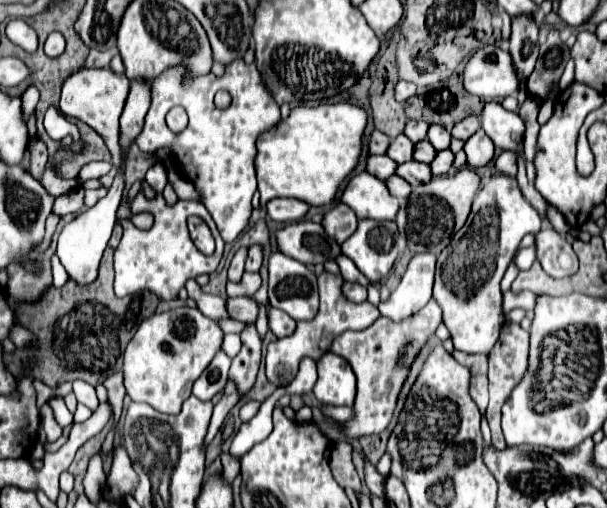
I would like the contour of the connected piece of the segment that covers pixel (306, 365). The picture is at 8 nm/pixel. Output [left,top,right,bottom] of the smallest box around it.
[284,358,316,394]

